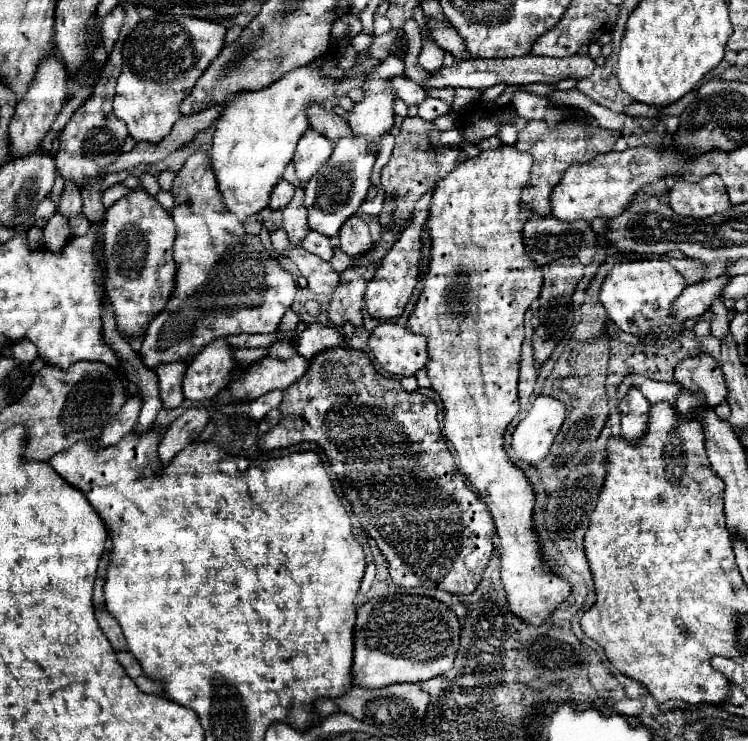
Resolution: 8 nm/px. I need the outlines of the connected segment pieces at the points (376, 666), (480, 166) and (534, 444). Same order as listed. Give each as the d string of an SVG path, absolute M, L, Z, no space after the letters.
M388 595L370 599L358 611L354 627L352 685L378 689L392 683L418 683L444 675L456 657L460 625L440 601L422 595Z
M500 145L498 149L492 151L484 151L474 159L466 159L462 163L456 165L454 171L448 173L446 179L440 179L440 183L436 183L434 187L434 195L432 195L432 205L430 205L430 219L428 219L428 229L430 229L430 239L432 239L432 257L430 257L430 267L428 267L428 275L424 279L424 289L420 293L418 303L414 305L412 315L408 317L408 329L412 333L424 335L426 343L428 343L428 377L432 383L432 389L436 391L436 395L440 397L442 405L444 405L444 435L446 439L454 445L456 455L458 455L458 469L470 479L470 483L480 491L482 499L486 501L494 523L496 523L496 533L498 533L498 545L500 545L500 555L502 555L502 583L504 589L508 593L508 609L518 615L520 619L528 621L528 623L536 623L540 625L570 593L570 585L556 577L554 573L550 573L550 569L544 567L544 563L540 561L540 551L538 551L538 539L534 535L532 529L532 509L534 509L534 491L526 479L526 475L510 461L510 457L502 451L502 443L504 443L504 431L510 425L510 421L518 415L520 405L518 405L518 365L520 365L520 345L524 339L524 313L528 311L530 303L534 299L540 297L540 289L542 289L542 267L532 263L532 259L528 259L526 251L524 251L524 243L522 243L522 219L520 219L520 193L522 187L528 183L530 179L530 169L532 169L532 155L516 149L514 145Z
M536 397L532 411L516 425L512 433L512 451L526 463L538 463L548 455L548 449L564 421L564 403L550 397Z

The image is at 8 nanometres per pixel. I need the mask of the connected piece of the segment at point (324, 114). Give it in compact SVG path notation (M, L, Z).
M314 105L314 109L308 111L310 117L310 125L324 135L332 145L336 145L336 139L340 139L342 135L352 135L352 131L348 131L348 123L344 123L344 117L326 111L322 105Z

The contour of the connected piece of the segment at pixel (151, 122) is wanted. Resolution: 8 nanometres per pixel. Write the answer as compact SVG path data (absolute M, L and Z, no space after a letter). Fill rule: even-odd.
M192 17L168 21L168 23L156 23L156 19L150 19L134 27L122 49L124 65L116 83L116 97L114 97L114 115L128 125L128 135L132 139L156 143L170 133L172 125L182 115L178 109L180 101L188 95L188 91L194 87L198 77L204 73L204 69L224 47L224 33L226 29L222 25L206 19L192 19Z

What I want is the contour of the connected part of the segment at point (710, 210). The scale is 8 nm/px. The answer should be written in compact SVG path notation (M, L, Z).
M706 175L696 183L686 179L676 179L674 187L668 191L670 209L682 217L706 219L716 213L726 211L732 203L728 201L726 187L720 175Z

